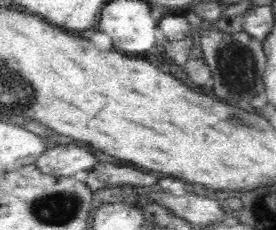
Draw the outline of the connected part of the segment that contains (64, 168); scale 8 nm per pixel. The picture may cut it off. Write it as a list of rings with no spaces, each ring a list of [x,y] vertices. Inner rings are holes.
[[[72,143],[46,149],[35,161],[46,174],[61,175],[61,177],[72,177],[85,170],[88,172],[93,169],[94,163],[98,163],[98,159],[90,151]]]

